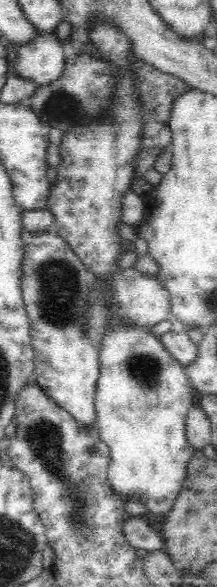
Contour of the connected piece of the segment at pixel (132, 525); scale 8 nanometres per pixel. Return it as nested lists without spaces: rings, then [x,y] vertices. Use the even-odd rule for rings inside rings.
[[[146,516],[129,517],[122,524],[122,535],[129,546],[142,549],[148,553],[165,549],[165,540],[154,530],[153,521]]]

